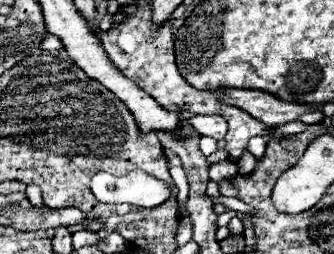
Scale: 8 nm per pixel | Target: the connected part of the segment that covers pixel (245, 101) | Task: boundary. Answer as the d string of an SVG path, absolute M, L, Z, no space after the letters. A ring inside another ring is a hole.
M224 89L222 103L240 107L254 119L268 123L268 127L278 127L296 121L302 113L316 109L316 107L300 107L298 103L284 103L274 95L264 95L264 91L252 91L252 89Z

